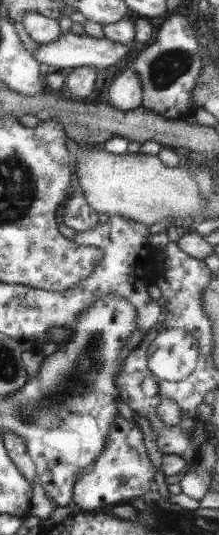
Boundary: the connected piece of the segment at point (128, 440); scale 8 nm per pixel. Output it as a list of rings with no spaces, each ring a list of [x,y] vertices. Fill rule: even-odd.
[[[117,415],[113,419],[113,424],[110,425],[111,431],[107,433],[106,447],[99,452],[98,459],[93,464],[87,465],[82,472],[75,477],[75,484],[73,487],[74,497],[71,506],[75,510],[92,512],[111,509],[112,507],[133,501],[142,497],[147,491],[155,487],[153,477],[156,474],[154,467],[149,461],[149,457],[145,452],[143,445],[143,435],[139,431],[137,424],[133,420],[127,420]]]

